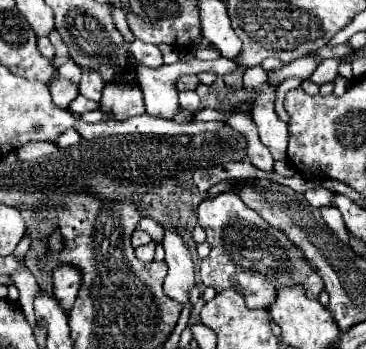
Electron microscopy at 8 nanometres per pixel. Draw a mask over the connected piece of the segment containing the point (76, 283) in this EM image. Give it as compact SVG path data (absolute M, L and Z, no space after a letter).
M60 265L60 269L54 271L52 275L52 285L54 285L54 297L58 299L60 307L68 313L76 301L76 293L80 289L82 275L80 271L72 269L70 265Z

